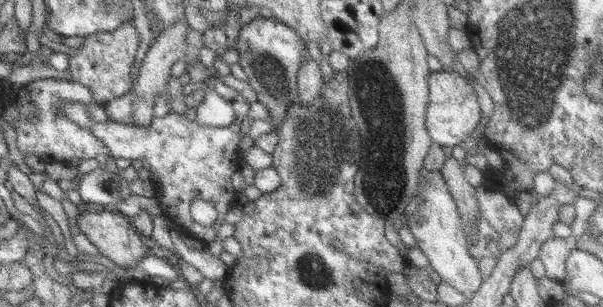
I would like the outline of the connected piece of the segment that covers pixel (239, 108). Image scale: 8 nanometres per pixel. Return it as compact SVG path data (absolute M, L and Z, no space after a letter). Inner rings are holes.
M215 77L205 78L205 86L217 93L230 103L234 110L234 120L224 128L210 128L209 126L201 126L193 120L185 118L185 112L181 115L167 114L162 118L152 118L148 126L142 127L138 125L120 124L113 121L102 121L101 123L93 123L88 120L87 108L83 104L77 102L69 102L69 104L59 104L62 116L69 118L74 124L77 124L84 130L89 130L92 136L105 144L109 158L125 159L125 160L147 160L149 169L147 172L155 175L155 200L161 207L161 215L173 219L179 229L185 230L193 236L194 239L206 244L214 240L216 230L224 223L224 216L232 206L239 203L237 200L238 193L231 187L230 176L233 172L239 170L241 164L238 159L237 146L240 140L240 123L243 121L245 114L249 111L249 103L241 97L239 93L221 83ZM193 199L201 199L210 202L217 211L217 220L213 226L199 226L191 220L189 216L189 202Z

